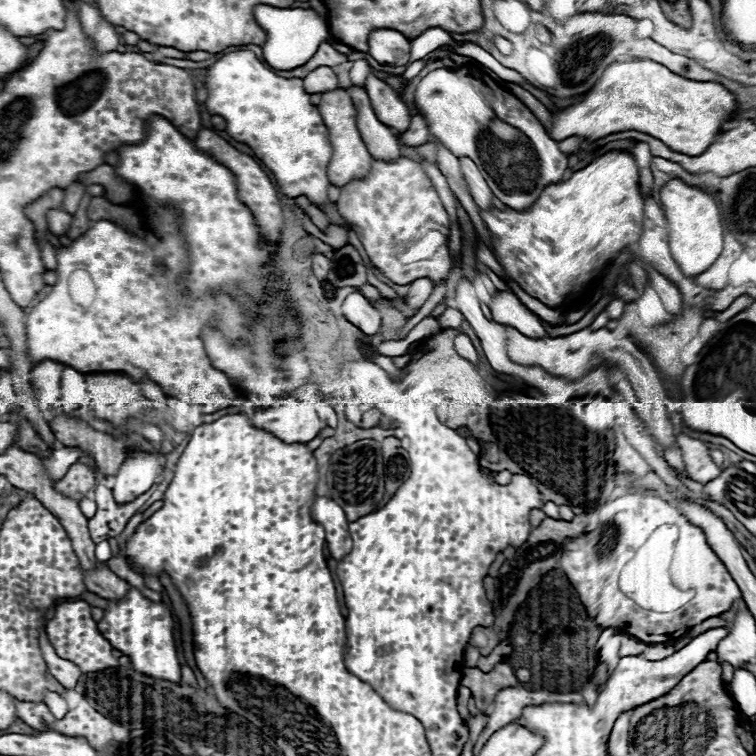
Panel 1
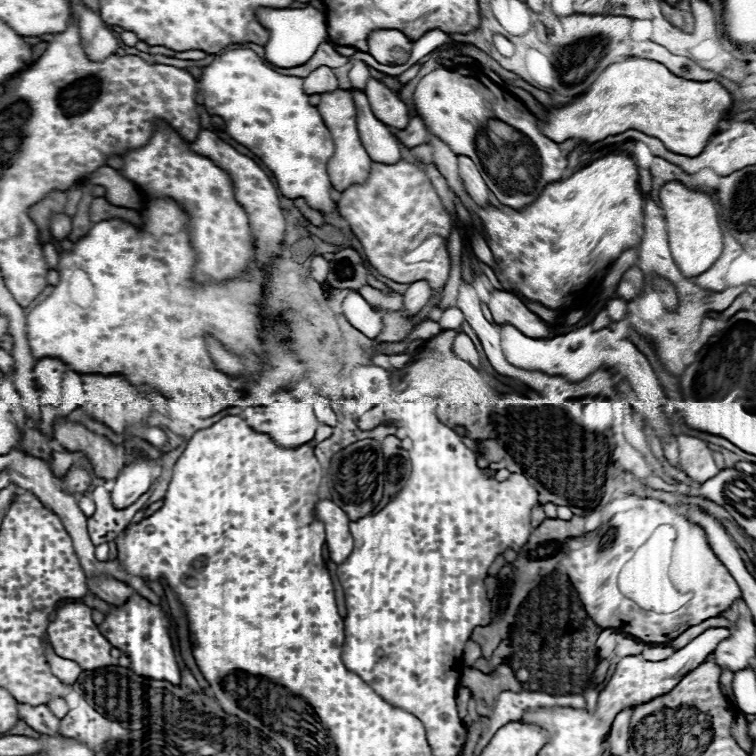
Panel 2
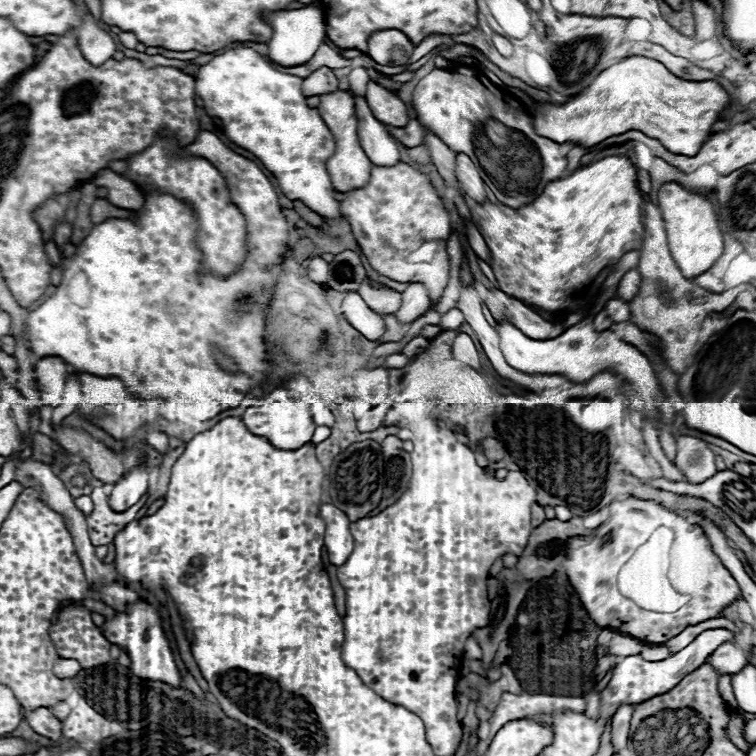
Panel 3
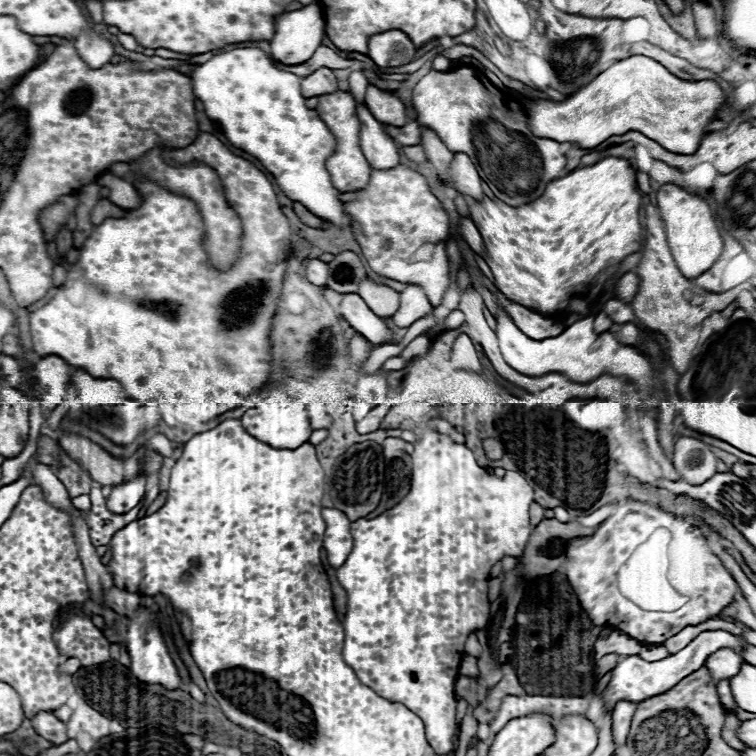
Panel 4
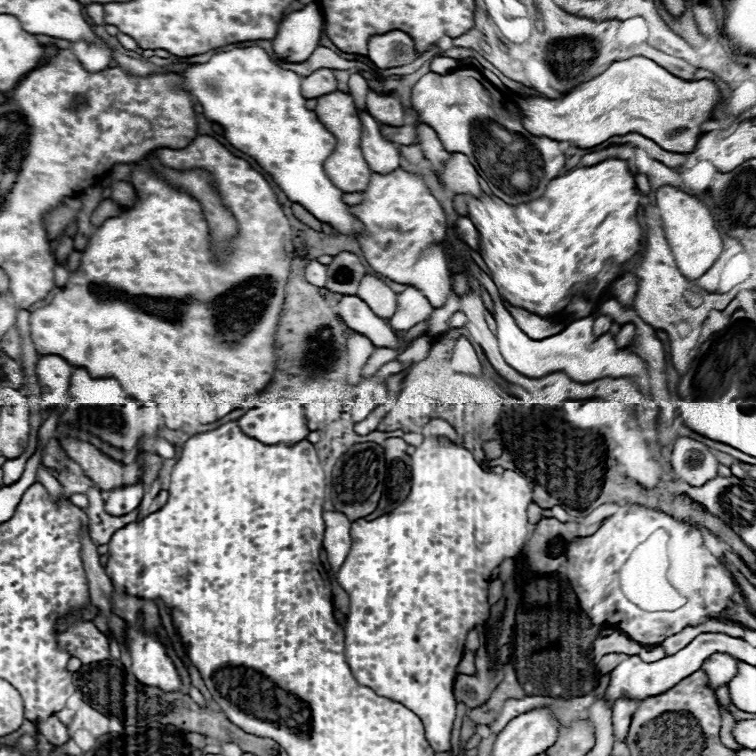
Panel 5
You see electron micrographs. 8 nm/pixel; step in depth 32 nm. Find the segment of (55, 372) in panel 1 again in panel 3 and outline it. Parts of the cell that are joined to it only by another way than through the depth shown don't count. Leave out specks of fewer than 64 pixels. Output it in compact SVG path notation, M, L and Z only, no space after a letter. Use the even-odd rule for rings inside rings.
M48 356L36 362L34 376L36 376L38 394L40 394L40 406L60 404L60 398L64 392L64 380L68 372L70 372L70 366L54 356Z

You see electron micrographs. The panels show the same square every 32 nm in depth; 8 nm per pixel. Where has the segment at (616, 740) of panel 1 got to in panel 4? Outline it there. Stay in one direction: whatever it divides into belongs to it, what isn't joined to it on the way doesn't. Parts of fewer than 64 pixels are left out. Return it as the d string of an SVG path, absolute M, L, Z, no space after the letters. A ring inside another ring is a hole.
M618 702L614 712L612 712L612 736L614 736L614 744L616 746L624 746L626 744L634 708L636 708L634 702Z

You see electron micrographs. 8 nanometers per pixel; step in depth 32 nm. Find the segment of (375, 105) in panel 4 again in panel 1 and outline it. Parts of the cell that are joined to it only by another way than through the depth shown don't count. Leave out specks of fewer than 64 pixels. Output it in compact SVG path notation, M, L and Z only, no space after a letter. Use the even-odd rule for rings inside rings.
M374 74L368 76L364 88L370 92L370 102L374 104L374 112L378 112L378 120L390 124L398 132L406 132L410 126L410 114L398 92Z

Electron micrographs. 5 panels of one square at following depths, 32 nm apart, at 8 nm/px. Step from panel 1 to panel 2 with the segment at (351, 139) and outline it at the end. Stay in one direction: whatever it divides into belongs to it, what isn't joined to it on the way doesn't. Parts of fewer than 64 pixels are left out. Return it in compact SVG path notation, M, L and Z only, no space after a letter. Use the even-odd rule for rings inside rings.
M334 90L334 92L322 94L322 100L318 104L318 112L322 114L324 124L328 126L332 140L334 140L334 156L328 162L328 176L330 176L332 186L336 190L342 190L342 188L348 188L350 184L366 180L366 176L370 174L372 160L366 154L366 150L360 142L358 130L356 130L356 108L354 108L350 92L348 90Z

